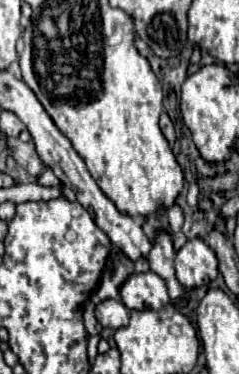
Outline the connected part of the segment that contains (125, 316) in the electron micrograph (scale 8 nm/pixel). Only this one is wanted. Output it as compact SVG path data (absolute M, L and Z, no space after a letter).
M107 298L95 306L95 318L101 326L109 326L113 330L129 324L129 310L117 298Z

